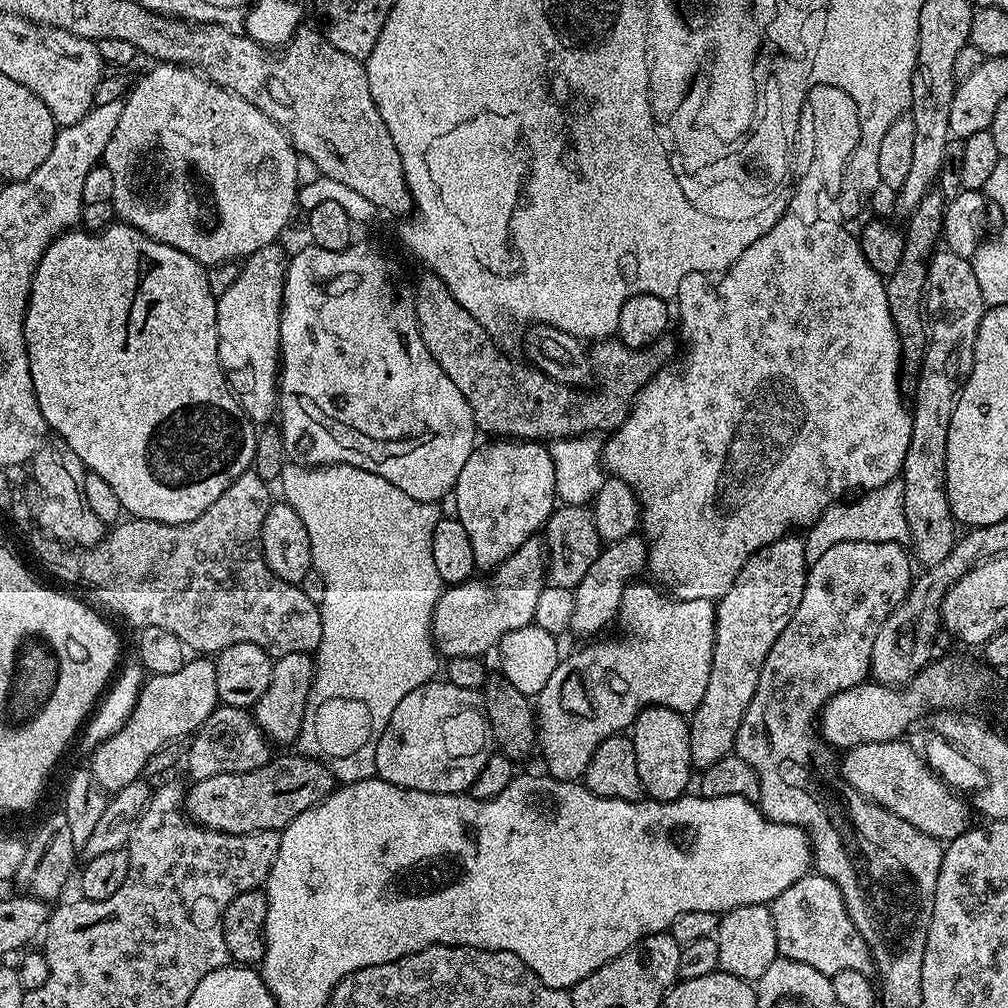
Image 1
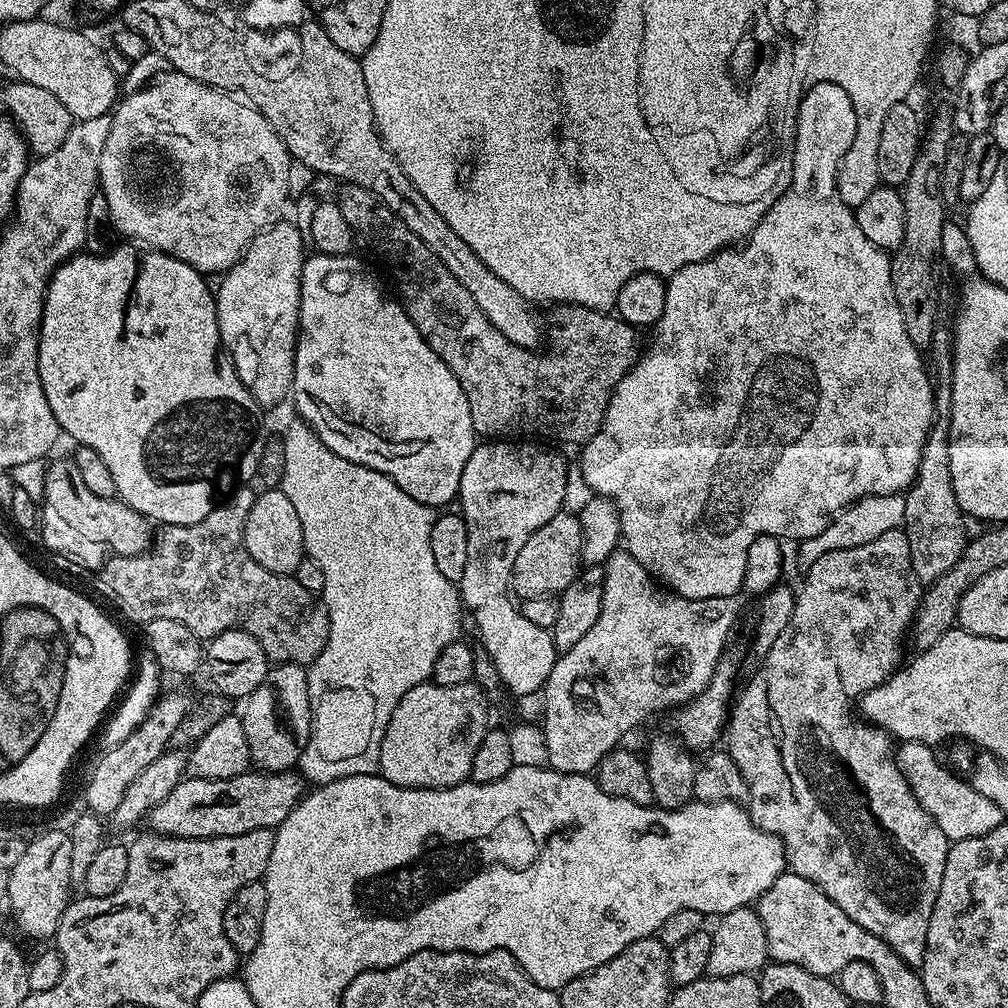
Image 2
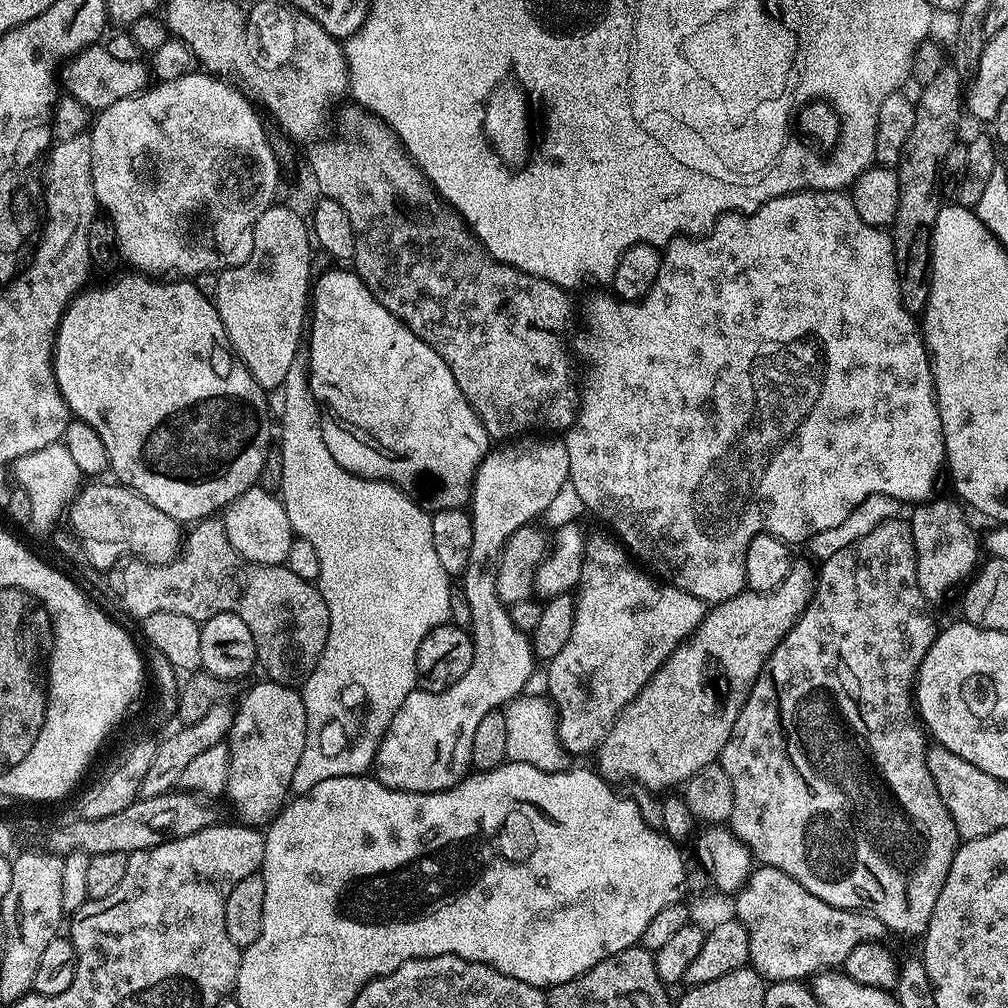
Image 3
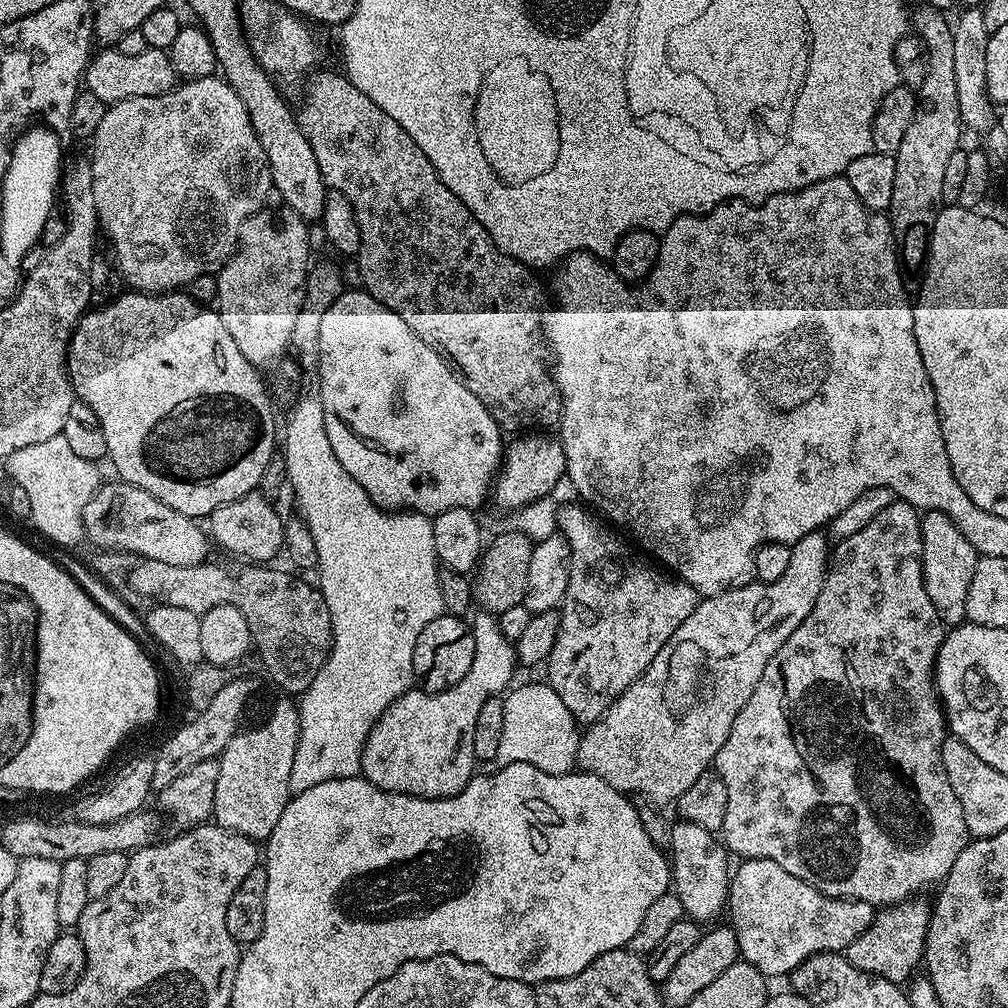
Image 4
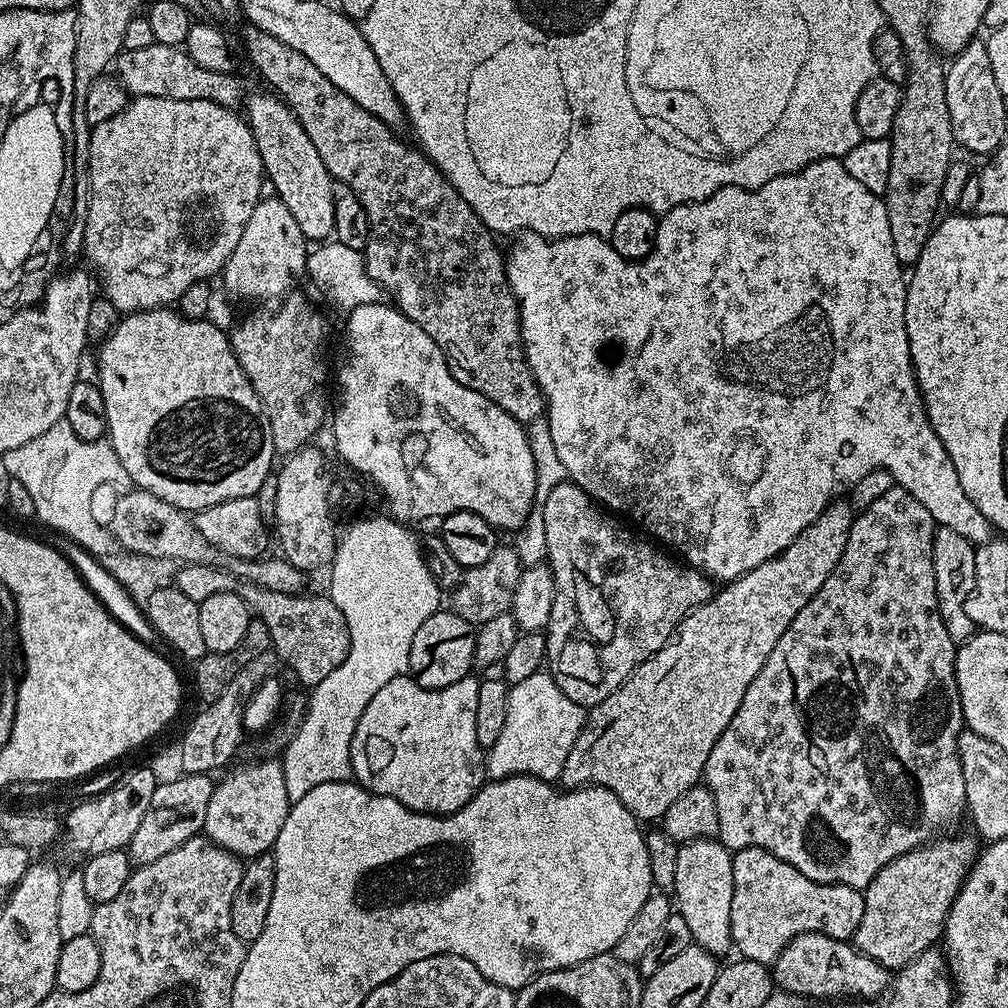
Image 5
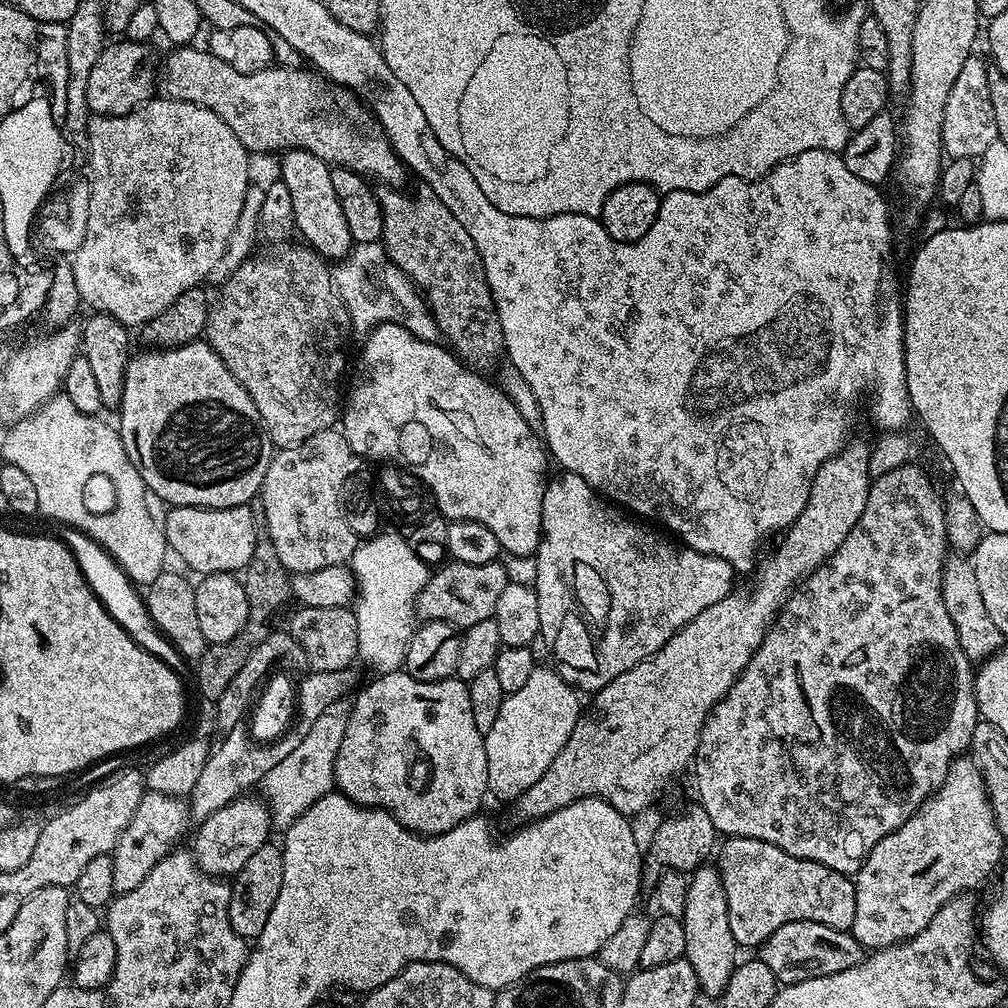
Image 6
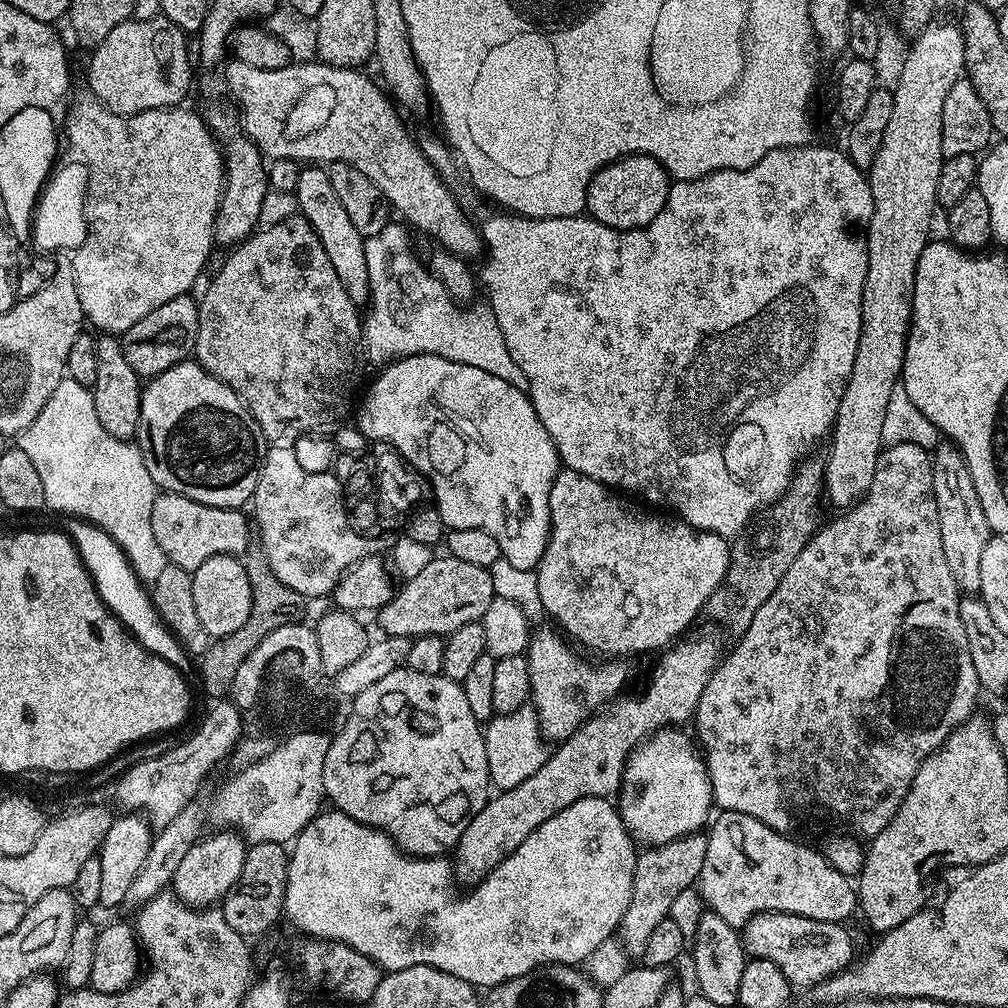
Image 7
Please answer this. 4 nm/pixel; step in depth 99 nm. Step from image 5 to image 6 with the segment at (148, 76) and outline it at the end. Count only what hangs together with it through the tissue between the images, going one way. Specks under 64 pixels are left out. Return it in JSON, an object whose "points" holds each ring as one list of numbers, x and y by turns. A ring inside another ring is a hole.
{"points":[[176,46,171,49,172,53,165,58,164,64,162,60,162,92,165,97,174,100,185,100,191,104,197,104,203,108,209,108,214,114,218,114,218,118,222,118,222,122,226,122,226,126,230,126,230,130,234,130,234,134,238,134,238,142,242,142,242,146,247,148,249,153,256,152,276,152,275,154,283,154,293,148,301,148,310,154,314,154,318,158,322,158,330,166,338,168,349,168,360,173,361,176,371,177,373,181,381,180,379,183,384,186,400,186,403,185,404,176,406,177,406,169,402,161,398,158,398,154,393,150,392,144,388,141,388,135,380,128,380,123,376,117,368,111,367,107,358,99,356,93,349,92,347,88,339,86,330,86,329,81,325,77,317,74,315,71,307,70,303,67,298,68,282,68,273,66,263,68,254,74,238,74,238,70,234,70,234,66,226,66,226,62,222,62,222,58,214,58,211,52,203,47,197,46]]}

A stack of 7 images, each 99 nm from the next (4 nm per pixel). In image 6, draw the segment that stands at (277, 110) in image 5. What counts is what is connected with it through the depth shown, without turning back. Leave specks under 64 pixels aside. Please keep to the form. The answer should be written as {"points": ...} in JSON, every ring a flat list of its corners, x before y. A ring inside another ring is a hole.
{"points":[[293,148,281,155,279,179,286,182,290,189,290,206,292,207,292,222,297,233,301,232,303,243,307,244,323,256,329,262,337,262,343,259,353,248,353,242,350,238,350,229,346,222,346,217,342,215,342,205,338,203,338,194,334,194,334,182,330,182,332,168,322,158,310,154,301,148]]}

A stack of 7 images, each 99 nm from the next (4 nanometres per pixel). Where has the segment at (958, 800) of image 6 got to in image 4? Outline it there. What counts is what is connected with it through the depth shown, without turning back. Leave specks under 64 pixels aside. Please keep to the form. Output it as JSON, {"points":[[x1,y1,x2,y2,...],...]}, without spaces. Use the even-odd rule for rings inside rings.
{"points":[[920,898,901,900,898,904,881,907,873,915,872,925,858,938,854,938,854,942,850,942,846,949,850,966,858,966,858,970,866,974,886,978,901,986,907,985,917,971,915,968,921,967,931,917,931,907,927,903,924,905]]}

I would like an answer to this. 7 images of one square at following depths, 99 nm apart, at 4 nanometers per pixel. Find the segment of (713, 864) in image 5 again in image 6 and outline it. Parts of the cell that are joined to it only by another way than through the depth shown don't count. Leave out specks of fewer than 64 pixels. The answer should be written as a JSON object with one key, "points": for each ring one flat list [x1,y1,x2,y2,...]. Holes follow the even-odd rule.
{"points":[[701,866,691,873,686,894,686,910,683,914,686,930,686,950,684,959,694,966,694,974,698,974,700,991,706,997,719,998,730,982,730,974,738,963,738,946,734,942,734,934,730,934,730,918,726,906,726,890,720,879,720,869,716,866]]}

